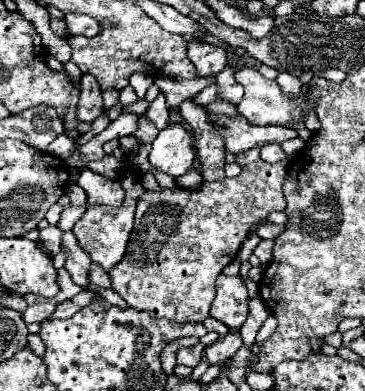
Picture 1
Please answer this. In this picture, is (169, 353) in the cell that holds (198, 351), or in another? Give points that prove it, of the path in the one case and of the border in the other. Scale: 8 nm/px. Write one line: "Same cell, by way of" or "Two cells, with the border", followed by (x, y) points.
Two cells, with the border (177, 364), (176, 352), (180, 348), (195, 346), (199, 343)

